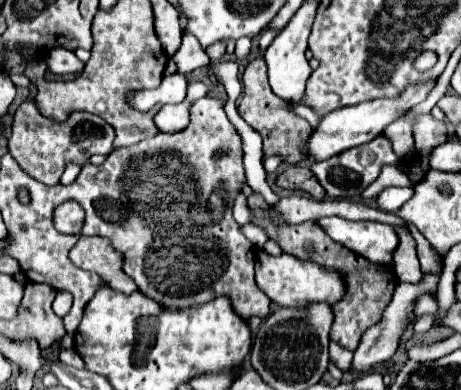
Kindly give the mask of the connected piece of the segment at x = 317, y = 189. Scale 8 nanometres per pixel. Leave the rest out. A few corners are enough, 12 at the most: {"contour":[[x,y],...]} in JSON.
{"contour":[[289,166],[277,184],[317,200],[325,190],[307,166]]}

